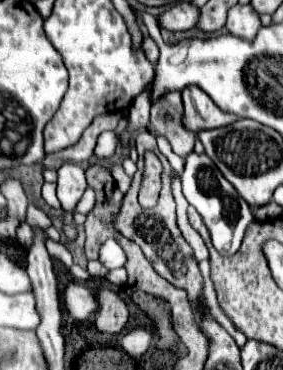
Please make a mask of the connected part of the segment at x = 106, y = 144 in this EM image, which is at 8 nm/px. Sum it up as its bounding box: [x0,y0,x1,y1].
[95,131,117,161]

